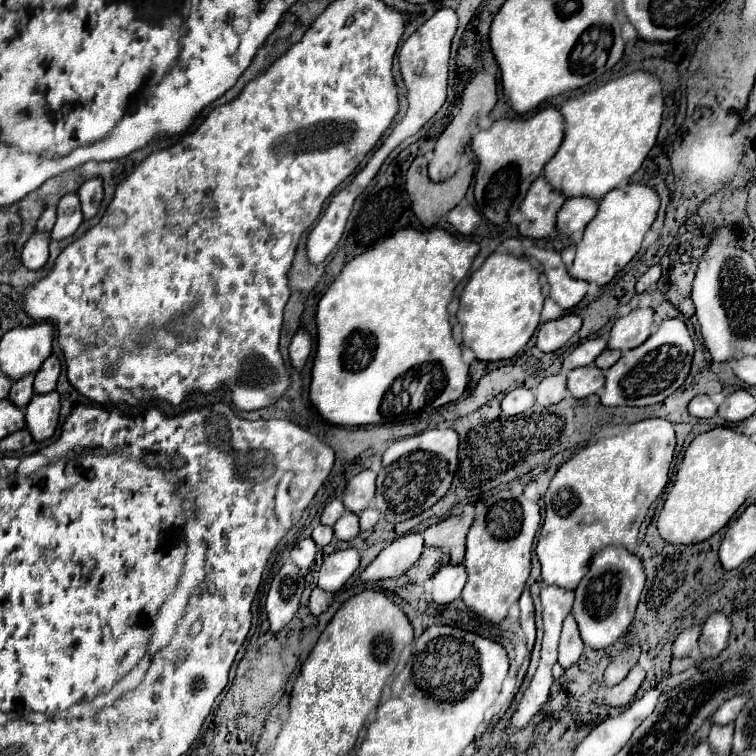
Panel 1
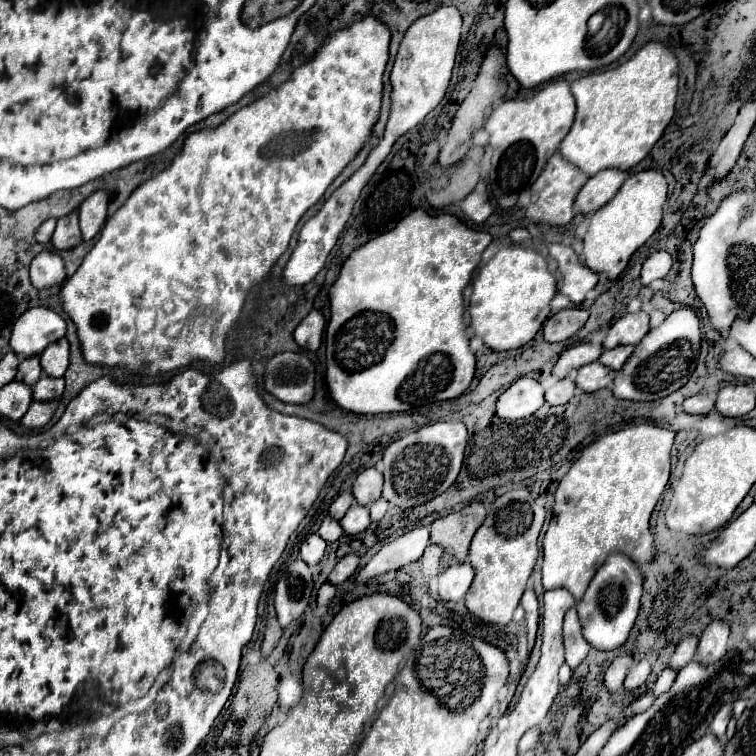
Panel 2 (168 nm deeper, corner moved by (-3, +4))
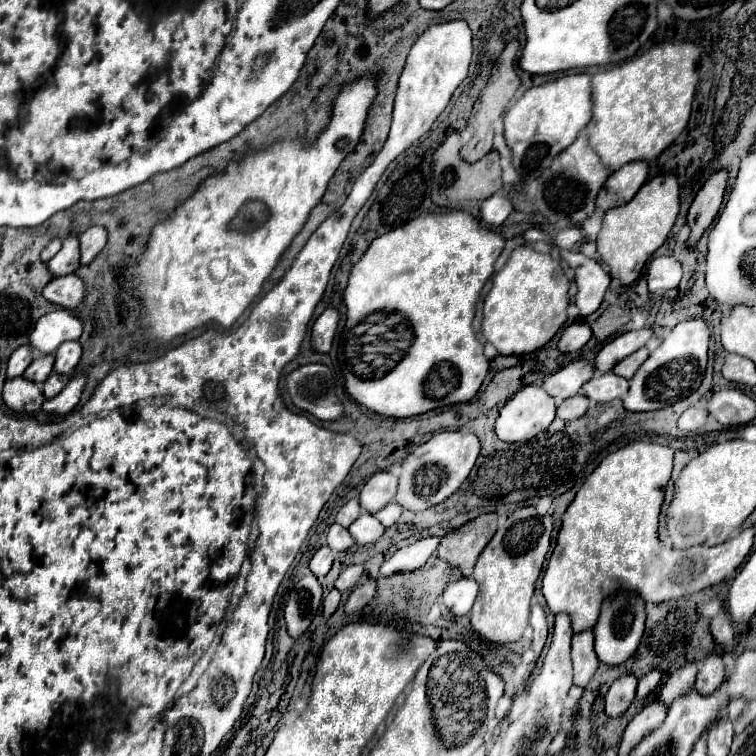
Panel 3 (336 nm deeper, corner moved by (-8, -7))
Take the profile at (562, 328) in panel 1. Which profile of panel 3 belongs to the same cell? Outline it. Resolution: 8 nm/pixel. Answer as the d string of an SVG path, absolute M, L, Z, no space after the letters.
M573 323L563 331L557 349L561 353L573 353L579 351L589 339L591 339L591 327L587 323Z

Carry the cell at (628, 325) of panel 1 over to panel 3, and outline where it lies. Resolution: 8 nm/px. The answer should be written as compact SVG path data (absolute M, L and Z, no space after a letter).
M639 329L639 331L627 331L619 337L615 337L613 341L609 341L595 357L595 371L607 373L611 371L621 359L629 357L631 353L635 353L637 349L645 347L645 343L651 337L651 329Z

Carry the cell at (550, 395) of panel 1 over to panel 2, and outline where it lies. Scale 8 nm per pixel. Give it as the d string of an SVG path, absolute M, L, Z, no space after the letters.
M562 378L546 390L546 402L548 404L566 404L574 396L574 392L576 392L576 384L572 382L572 378Z

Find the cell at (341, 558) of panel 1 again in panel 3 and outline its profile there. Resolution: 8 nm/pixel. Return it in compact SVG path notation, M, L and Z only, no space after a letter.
M349 565L349 567L337 577L337 581L335 581L335 589L339 589L339 591L347 591L347 589L355 587L361 575L363 575L363 565Z

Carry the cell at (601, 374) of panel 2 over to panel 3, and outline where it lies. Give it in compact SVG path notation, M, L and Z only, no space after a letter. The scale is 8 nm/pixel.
M597 373L593 375L591 381L583 385L583 395L597 401L597 403L607 403L613 399L625 399L629 391L629 381L615 375L615 373Z

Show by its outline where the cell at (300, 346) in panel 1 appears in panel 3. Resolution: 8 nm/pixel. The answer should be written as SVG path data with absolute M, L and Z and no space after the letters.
M333 307L325 309L313 325L313 335L311 335L313 349L319 353L329 353L337 327L339 327L339 311Z

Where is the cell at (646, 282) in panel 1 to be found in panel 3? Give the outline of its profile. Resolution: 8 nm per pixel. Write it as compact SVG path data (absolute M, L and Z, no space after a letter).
M655 257L649 263L647 279L651 293L669 291L681 281L681 263L675 257Z

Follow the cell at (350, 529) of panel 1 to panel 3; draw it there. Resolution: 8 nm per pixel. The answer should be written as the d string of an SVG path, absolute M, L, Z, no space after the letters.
M363 511L359 519L349 527L349 531L357 545L371 545L385 533L385 527L375 519L375 515Z

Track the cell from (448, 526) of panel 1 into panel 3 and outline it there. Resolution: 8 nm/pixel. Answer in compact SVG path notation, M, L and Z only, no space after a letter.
M497 513L479 515L477 519L465 523L463 527L451 529L441 537L439 557L459 567L463 577L471 577L477 555L485 549L497 531Z

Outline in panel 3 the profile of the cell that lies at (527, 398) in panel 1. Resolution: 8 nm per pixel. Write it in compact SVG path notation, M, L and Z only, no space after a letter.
M527 385L519 389L499 411L495 433L501 441L529 441L545 431L557 417L557 403L541 387Z

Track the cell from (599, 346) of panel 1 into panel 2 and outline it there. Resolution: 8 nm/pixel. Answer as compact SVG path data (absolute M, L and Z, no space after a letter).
M584 342L584 344L576 344L568 350L564 350L554 366L554 376L558 378L566 378L570 376L574 370L578 370L584 364L590 364L594 360L600 358L600 354L604 352L602 344L592 344L592 342Z

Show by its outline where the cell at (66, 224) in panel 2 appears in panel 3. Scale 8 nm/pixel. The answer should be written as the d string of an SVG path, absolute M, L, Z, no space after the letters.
M67 237L63 241L61 251L47 263L47 267L53 273L53 277L75 273L79 269L79 241L77 241L77 237Z

